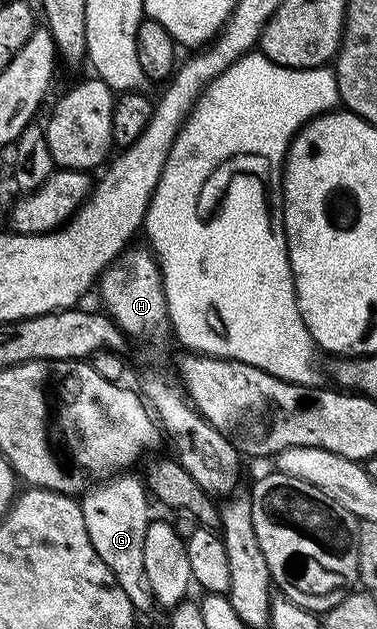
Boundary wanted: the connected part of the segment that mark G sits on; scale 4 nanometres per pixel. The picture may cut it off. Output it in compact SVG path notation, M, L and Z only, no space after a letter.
M119 473L92 486L82 496L81 502L85 529L89 533L89 541L93 541L93 549L97 549L97 557L101 557L105 565L109 565L113 577L117 577L117 586L125 589L136 612L143 613L156 606L156 599L150 591L149 581L146 580L144 558L145 535L149 522L149 492L144 480L131 474L135 473Z

